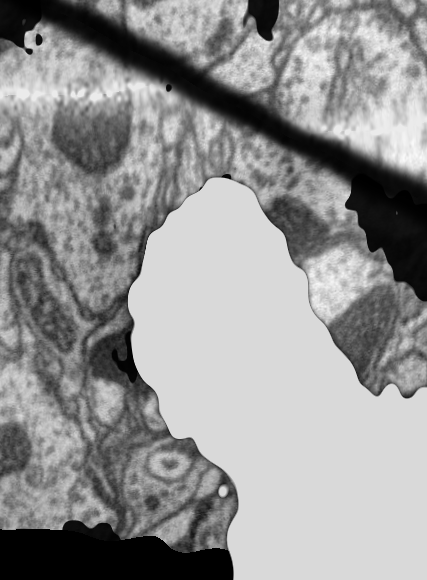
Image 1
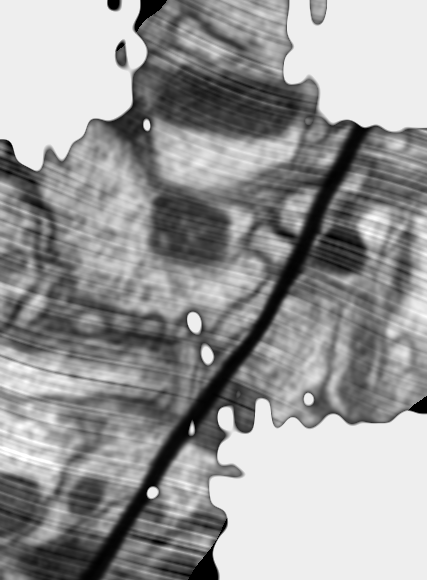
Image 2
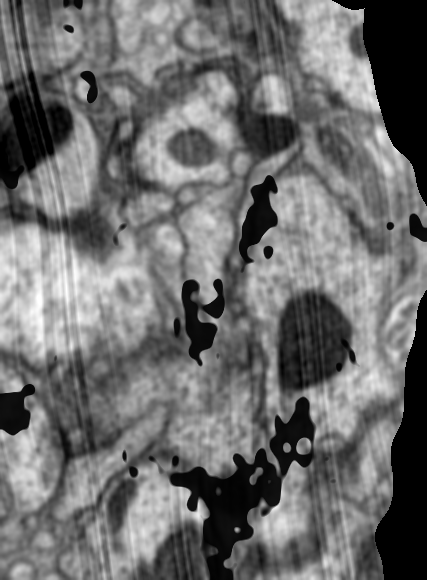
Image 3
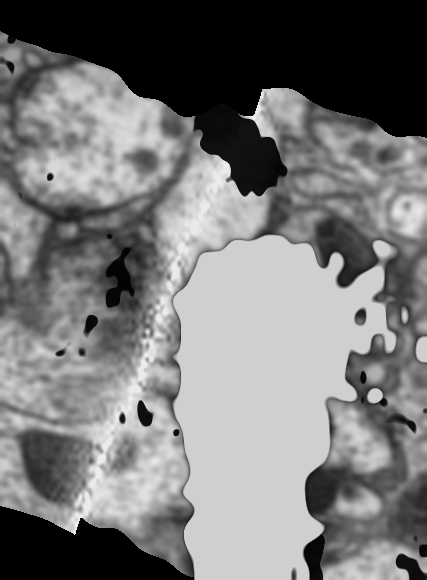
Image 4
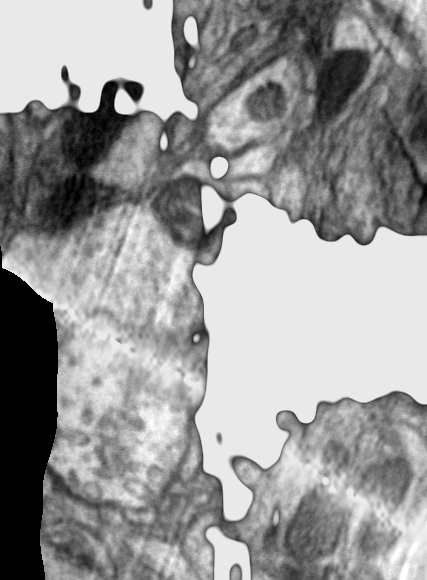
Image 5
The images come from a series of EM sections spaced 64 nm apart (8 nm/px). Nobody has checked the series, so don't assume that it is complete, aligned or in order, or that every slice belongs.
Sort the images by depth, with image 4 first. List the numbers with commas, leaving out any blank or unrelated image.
4, 3, 1, 2, 5

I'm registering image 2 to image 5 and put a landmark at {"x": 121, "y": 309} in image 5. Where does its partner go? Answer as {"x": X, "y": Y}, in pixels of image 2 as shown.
{"x": 62, "y": 235}

